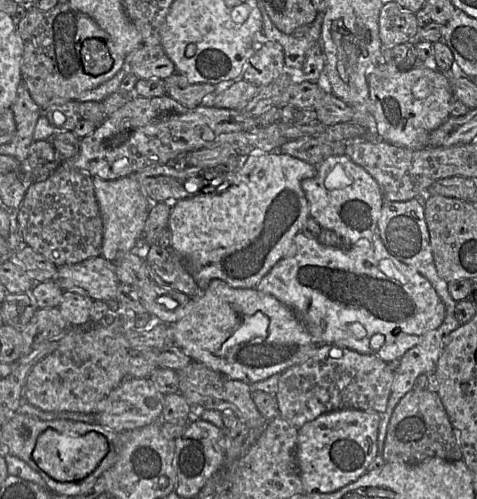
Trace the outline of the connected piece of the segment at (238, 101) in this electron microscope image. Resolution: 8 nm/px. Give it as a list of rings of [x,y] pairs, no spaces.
[[[241,81],[220,93],[215,91],[213,94],[206,96],[201,104],[218,108],[242,110],[260,89],[261,87],[250,82]]]

